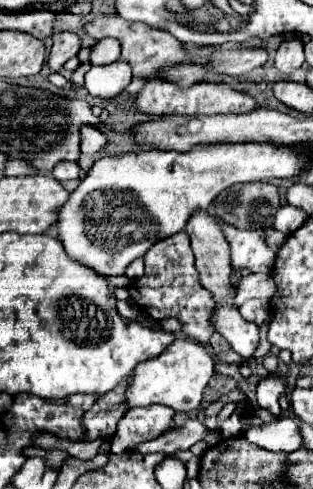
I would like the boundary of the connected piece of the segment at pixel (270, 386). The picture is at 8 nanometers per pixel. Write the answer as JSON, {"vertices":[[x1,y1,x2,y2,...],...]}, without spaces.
{"vertices":[[268,376,264,378,260,384,258,384,258,392,256,392,256,398,258,398,258,404,260,408,266,408,270,410,276,418,280,416,280,396,286,394,286,382,282,378,276,378,276,376]]}

